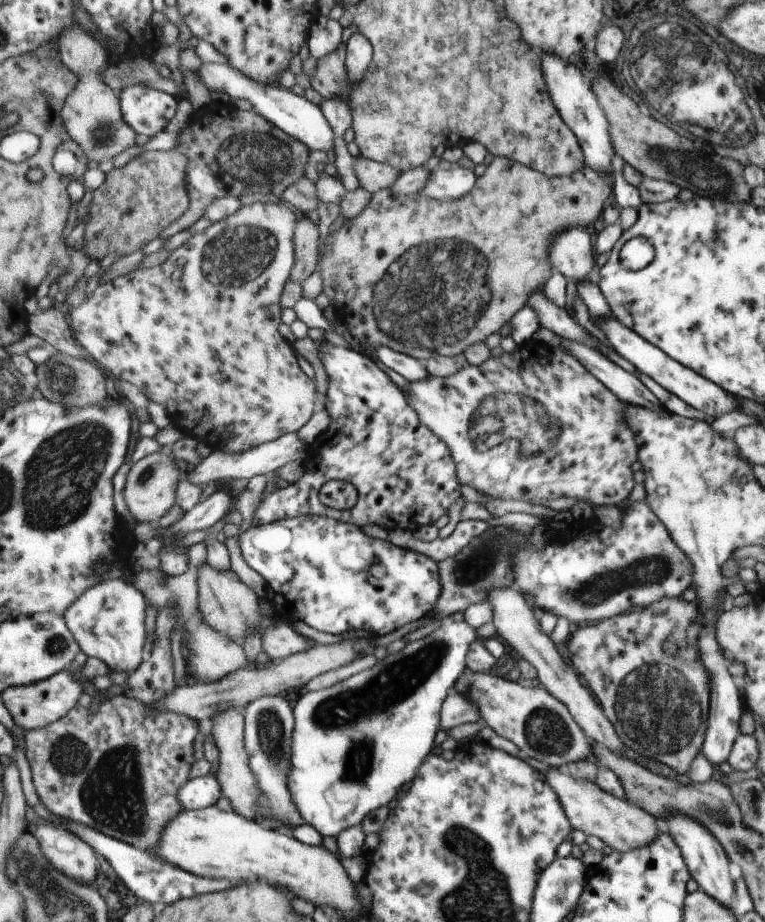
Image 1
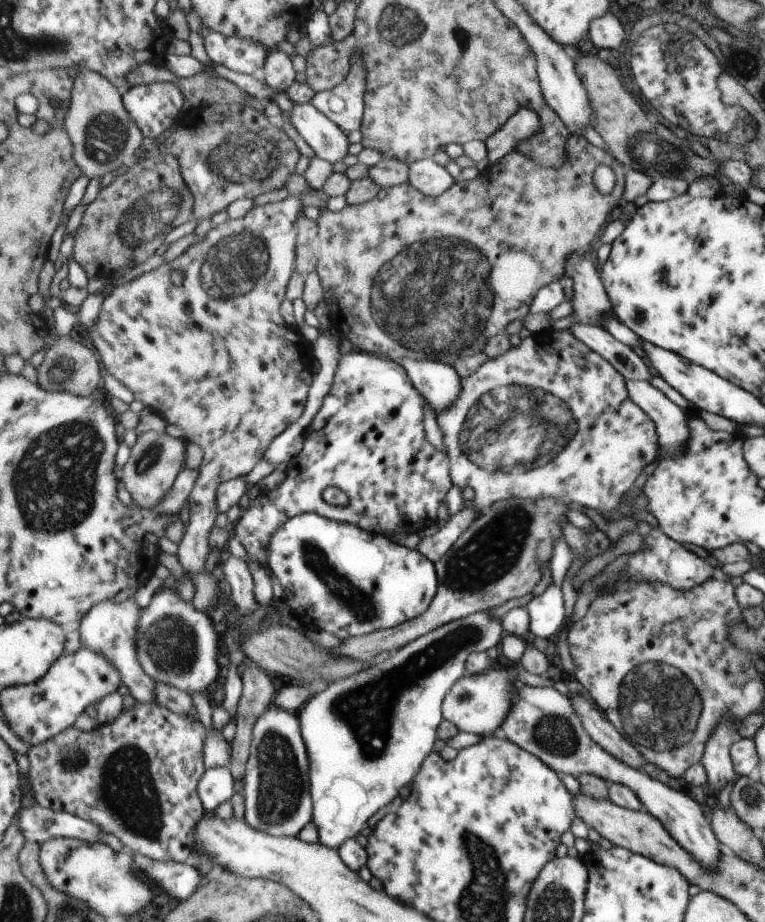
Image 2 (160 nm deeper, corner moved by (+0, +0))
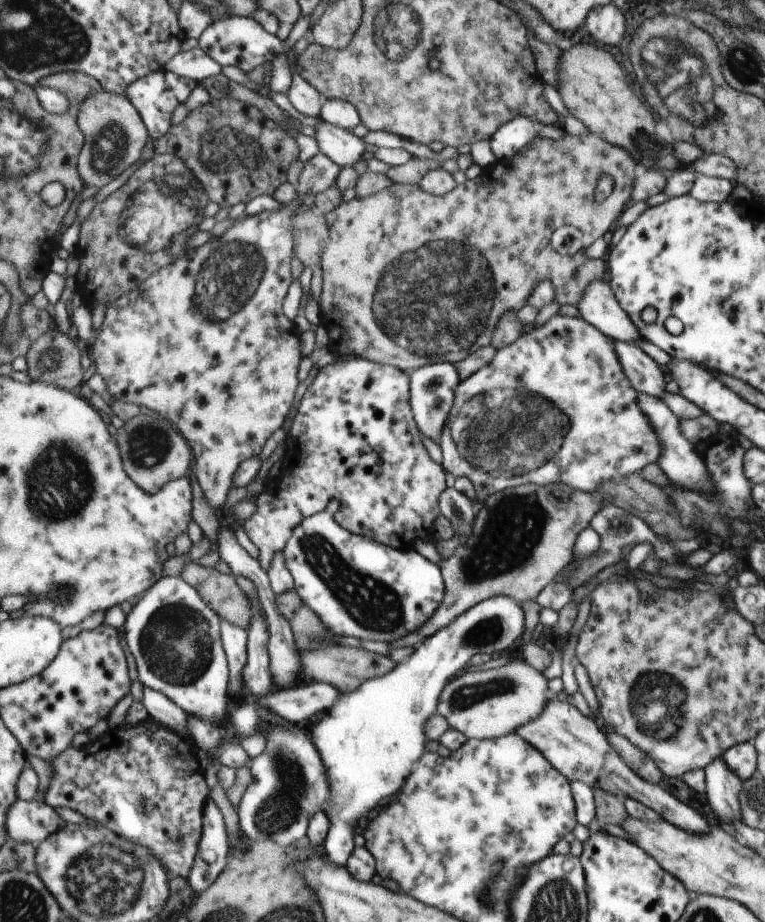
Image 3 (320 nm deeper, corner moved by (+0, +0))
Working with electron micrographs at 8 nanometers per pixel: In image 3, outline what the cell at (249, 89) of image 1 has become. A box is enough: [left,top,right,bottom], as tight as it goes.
[315,122,367,169]

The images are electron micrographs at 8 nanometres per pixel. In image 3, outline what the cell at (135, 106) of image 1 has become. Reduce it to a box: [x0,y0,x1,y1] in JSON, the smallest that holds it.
[128,68,199,139]

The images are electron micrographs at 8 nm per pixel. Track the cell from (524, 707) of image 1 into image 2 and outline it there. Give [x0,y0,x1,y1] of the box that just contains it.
[498,686,720,869]

